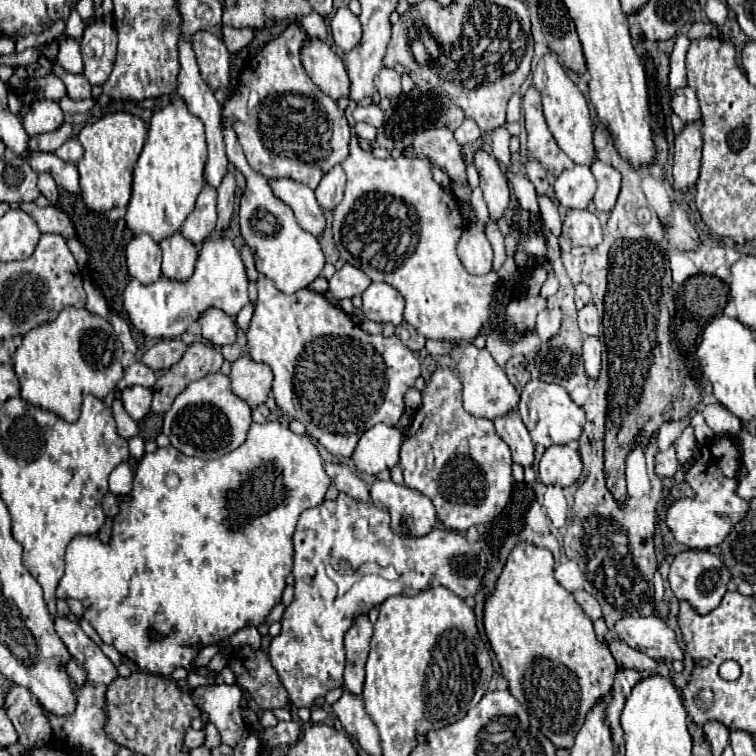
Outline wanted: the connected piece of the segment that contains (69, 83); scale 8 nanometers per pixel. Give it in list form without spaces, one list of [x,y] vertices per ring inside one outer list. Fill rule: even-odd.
[[[61,73],[61,79],[67,87],[67,97],[79,101],[79,99],[91,99],[91,83],[83,79],[83,75],[73,73]]]

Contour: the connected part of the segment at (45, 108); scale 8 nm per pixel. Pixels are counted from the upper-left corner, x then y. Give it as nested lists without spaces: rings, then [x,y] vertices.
[[[49,99],[33,101],[27,109],[27,113],[23,115],[23,127],[27,129],[27,133],[31,137],[39,135],[39,133],[55,131],[61,123],[63,123],[63,111],[57,105],[57,101],[49,101]]]

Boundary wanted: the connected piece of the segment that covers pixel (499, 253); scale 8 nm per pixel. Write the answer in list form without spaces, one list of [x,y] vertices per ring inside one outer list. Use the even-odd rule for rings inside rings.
[[[489,223],[487,229],[485,229],[485,235],[495,251],[495,259],[493,259],[493,271],[499,271],[499,267],[505,263],[507,255],[505,255],[505,245],[503,245],[503,235],[497,227],[497,223]]]

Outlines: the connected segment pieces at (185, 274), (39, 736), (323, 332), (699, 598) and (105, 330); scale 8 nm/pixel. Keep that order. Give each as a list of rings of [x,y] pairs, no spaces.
[[[181,233],[159,243],[163,249],[163,275],[171,281],[187,281],[193,275],[197,251]]]
[[[11,685],[5,695],[5,711],[19,733],[19,743],[25,749],[37,749],[49,743],[51,727],[41,711],[39,701],[21,685]]]
[[[259,275],[257,287],[259,299],[247,331],[247,347],[255,361],[267,363],[273,369],[273,395],[277,407],[285,415],[299,419],[307,433],[337,457],[351,457],[359,435],[375,423],[397,425],[405,411],[403,395],[419,377],[419,359],[399,337],[365,333],[343,309],[331,305],[325,295],[311,289],[299,289],[293,295],[285,295],[263,275]]]
[[[689,549],[679,555],[675,555],[671,569],[669,569],[669,583],[677,599],[687,599],[701,615],[711,611],[711,607],[719,605],[719,599],[723,599],[727,591],[727,581],[731,579],[727,567],[723,561],[709,553],[709,551],[699,551],[699,549]]]
[[[65,307],[59,317],[23,337],[21,347],[13,355],[13,367],[21,383],[21,397],[51,411],[67,423],[79,419],[79,407],[85,395],[103,399],[123,377],[121,367],[123,347],[107,319],[101,319],[87,309]]]

